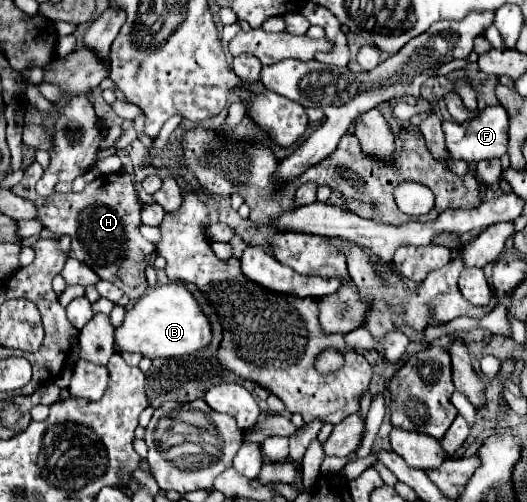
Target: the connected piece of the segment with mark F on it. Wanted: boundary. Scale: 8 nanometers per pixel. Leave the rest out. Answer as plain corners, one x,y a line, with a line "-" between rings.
486,107
478,111
476,117
456,123
456,121
442,121
442,131
446,137
446,157
442,163
448,167
454,161
478,163
482,159
496,159
502,157
508,149
508,115
502,107

